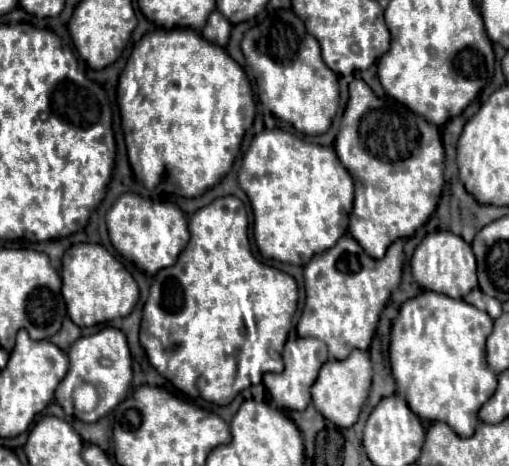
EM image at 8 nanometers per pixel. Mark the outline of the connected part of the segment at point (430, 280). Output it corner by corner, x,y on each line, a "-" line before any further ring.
432,232
428,234
418,248
414,250
414,256
410,260
414,280
432,292
446,294
450,298
464,298
470,290
478,286
476,280
476,258
472,254
470,244
466,244
460,236
452,232

